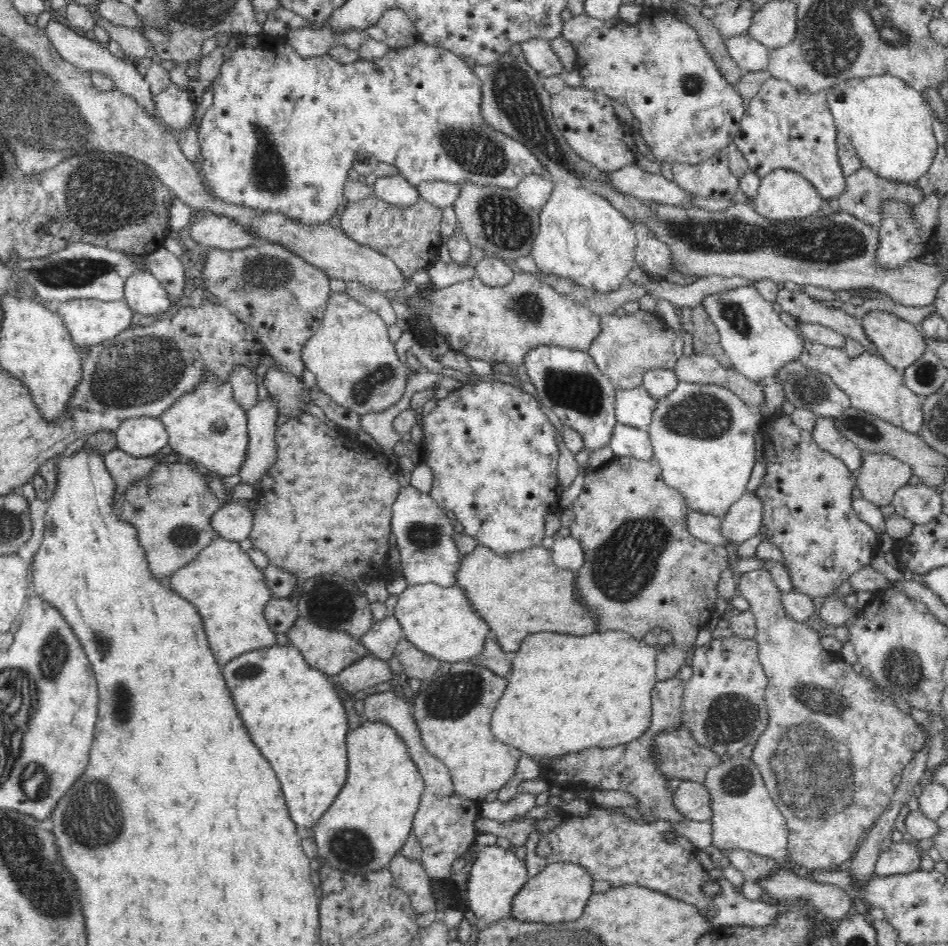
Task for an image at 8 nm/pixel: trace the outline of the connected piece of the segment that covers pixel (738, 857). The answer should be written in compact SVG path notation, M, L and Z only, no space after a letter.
M728 850L721 851L722 855L729 859L731 864L735 866L746 881L760 881L760 878L768 877L768 874L774 873L776 869L780 869L780 863L775 858L754 854L746 850Z

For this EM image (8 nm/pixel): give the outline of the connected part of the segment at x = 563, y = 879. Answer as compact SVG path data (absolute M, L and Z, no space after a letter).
M552 863L537 875L529 877L509 903L509 914L513 920L536 924L557 925L559 922L576 921L583 913L588 897L593 893L592 877L585 869L574 863Z

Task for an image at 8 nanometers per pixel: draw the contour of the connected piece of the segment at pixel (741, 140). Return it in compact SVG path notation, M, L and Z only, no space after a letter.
M771 77L750 99L733 144L744 155L749 170L761 180L776 170L800 174L823 200L839 198L846 190L836 146L836 125L824 90L807 93L784 80Z

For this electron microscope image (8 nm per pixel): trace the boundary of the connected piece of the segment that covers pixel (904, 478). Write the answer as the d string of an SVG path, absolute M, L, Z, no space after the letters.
M862 454L861 465L856 472L857 486L862 496L877 507L891 504L895 490L908 485L908 480L913 475L911 466L902 460L890 457L888 454Z

